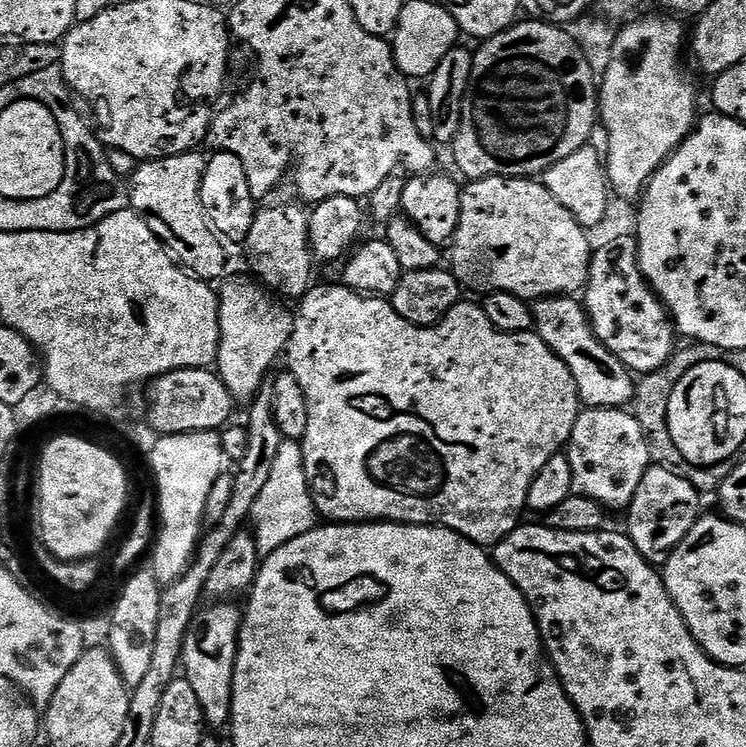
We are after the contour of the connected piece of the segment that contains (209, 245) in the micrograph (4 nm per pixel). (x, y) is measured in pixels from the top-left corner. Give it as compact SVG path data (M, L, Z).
M200 150L167 156L161 160L143 161L134 173L134 208L140 214L148 212L153 220L153 235L159 237L161 243L187 271L200 280L216 282L225 275L224 267L228 260L224 257L225 245L221 237L204 217L200 191L207 168L205 153L200 153Z

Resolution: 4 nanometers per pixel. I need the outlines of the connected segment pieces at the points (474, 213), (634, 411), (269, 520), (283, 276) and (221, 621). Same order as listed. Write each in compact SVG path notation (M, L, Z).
M487 176L481 180L474 180L463 185L460 194L458 230L454 234L450 245L450 251L452 251L450 271L465 289L473 288L474 291L480 292L479 294L490 292L518 294L518 298L529 302L545 300L547 296L571 296L579 293L584 285L588 283L588 267L592 261L594 251L593 245L588 245L588 236L589 233L576 221L574 214L570 214L570 210L566 210L566 206L562 206L562 202L558 202L558 198L554 198L554 194L550 194L550 190L546 190L539 179L517 178L515 176Z
M663 371L654 372L651 375L641 375L636 380L636 396L630 405L632 417L638 422L638 426L642 426L642 434L646 434L646 446L650 450L652 464L674 470L679 476L686 478L686 482L694 485L696 491L701 494L715 493L721 482L728 476L729 469L724 464L701 466L682 458L682 450L678 450L678 446L674 446L674 438L670 438L670 430L668 429L665 404L668 393L672 391L673 381L671 379L664 380L664 375Z
M283 441L282 470L283 466L284 481L280 484L280 500L261 498L258 502L254 502L254 510L250 517L250 524L253 524L251 527L254 529L256 545L261 557L268 556L274 550L286 546L286 542L306 534L318 524L316 503L312 501L308 479L304 473L304 449L297 441Z
M276 204L273 208L261 207L256 214L254 226L246 241L248 264L253 268L256 280L271 290L277 297L296 296L302 298L313 287L312 264L314 257L308 245L308 217L296 204Z
M230 602L210 604L201 609L188 628L184 639L181 667L184 679L190 682L204 721L212 729L224 729L231 723L233 698L233 670L236 665L242 612Z

